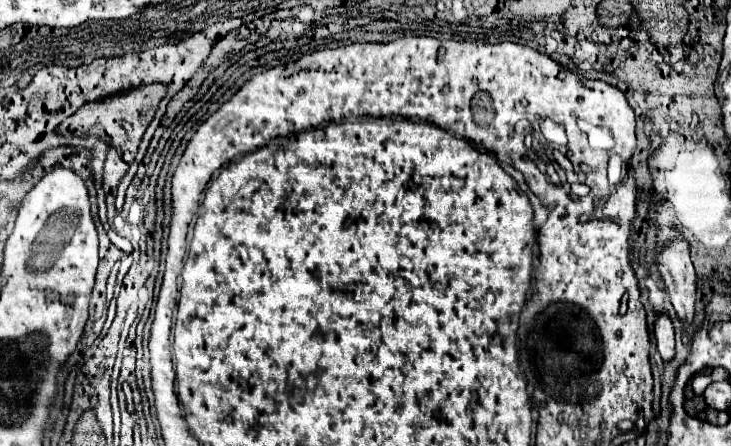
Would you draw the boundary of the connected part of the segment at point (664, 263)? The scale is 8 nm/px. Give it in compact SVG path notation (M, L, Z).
M675 239L657 253L657 265L669 291L671 305L681 323L693 323L697 299L697 273L689 259L689 243Z

